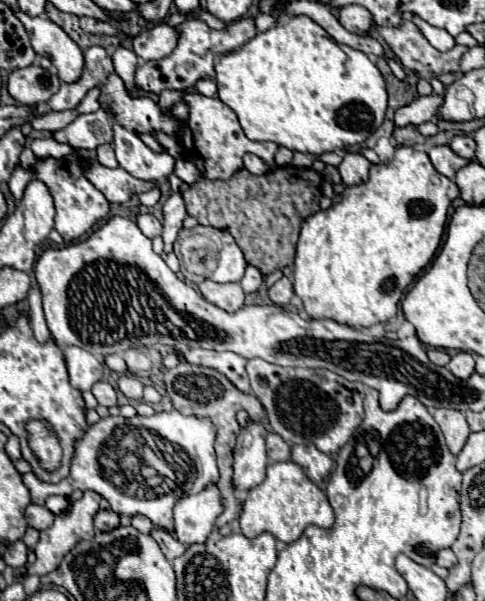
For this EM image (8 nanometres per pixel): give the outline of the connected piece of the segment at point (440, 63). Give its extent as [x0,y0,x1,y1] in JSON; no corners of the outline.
[377,21,469,77]

